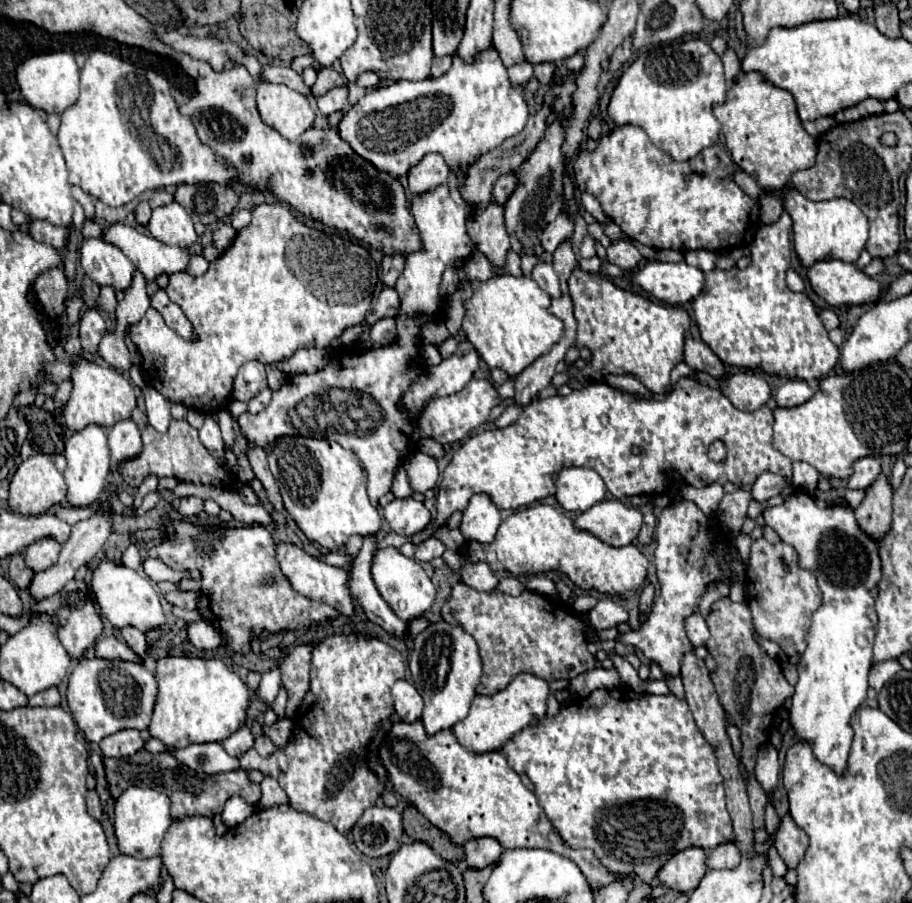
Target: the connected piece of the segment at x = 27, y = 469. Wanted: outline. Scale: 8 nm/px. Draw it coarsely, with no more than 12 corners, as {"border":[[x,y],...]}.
{"border":[[46,454],[24,460],[10,482],[12,512],[38,516],[66,498]]}

